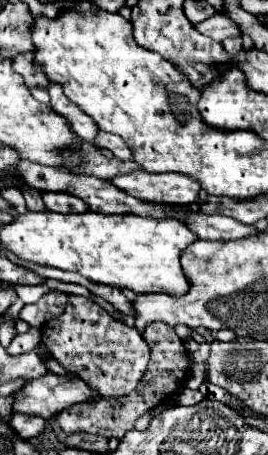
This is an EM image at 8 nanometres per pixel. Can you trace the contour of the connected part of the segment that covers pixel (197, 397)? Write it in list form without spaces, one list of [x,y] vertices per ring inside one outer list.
[[[183,389],[177,397],[177,405],[195,405],[203,399],[201,391],[191,391],[191,389]]]

